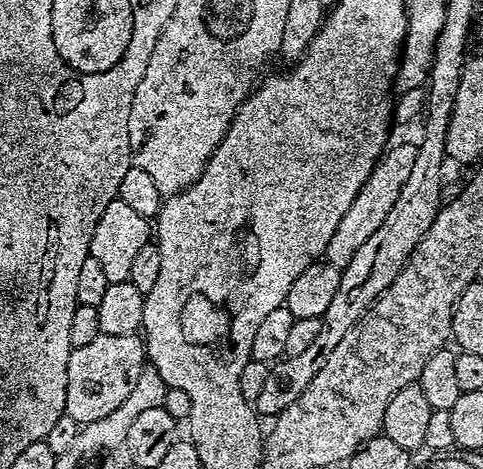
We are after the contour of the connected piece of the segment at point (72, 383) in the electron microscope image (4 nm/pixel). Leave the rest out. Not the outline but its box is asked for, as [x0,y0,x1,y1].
[62,332,144,425]

